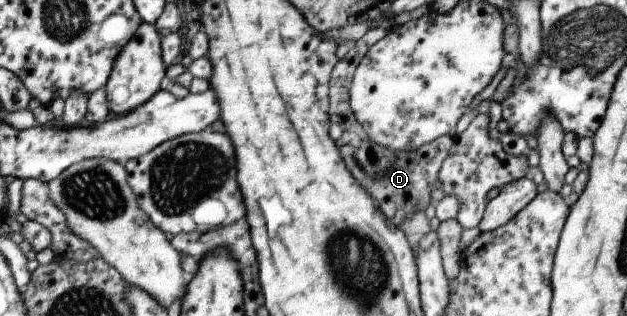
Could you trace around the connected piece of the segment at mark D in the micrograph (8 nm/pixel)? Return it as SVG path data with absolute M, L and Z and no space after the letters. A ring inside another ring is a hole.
M382 19L378 22L376 28L368 29L358 40L350 43L349 50L342 59L338 59L331 74L329 75L329 91L327 97L329 100L328 114L330 122L338 123L342 127L339 138L342 138L342 144L336 140L340 146L340 154L344 158L344 164L348 166L352 178L358 182L376 199L379 204L380 212L396 226L400 226L413 212L422 211L430 200L430 190L438 183L437 174L444 158L448 154L448 149L452 144L452 135L442 135L430 142L424 143L416 150L397 151L388 150L383 146L378 146L375 142L369 141L365 132L356 122L349 107L349 88L356 66L359 65L360 58L366 54L366 51L381 38L386 36L390 29L397 25L396 19Z

